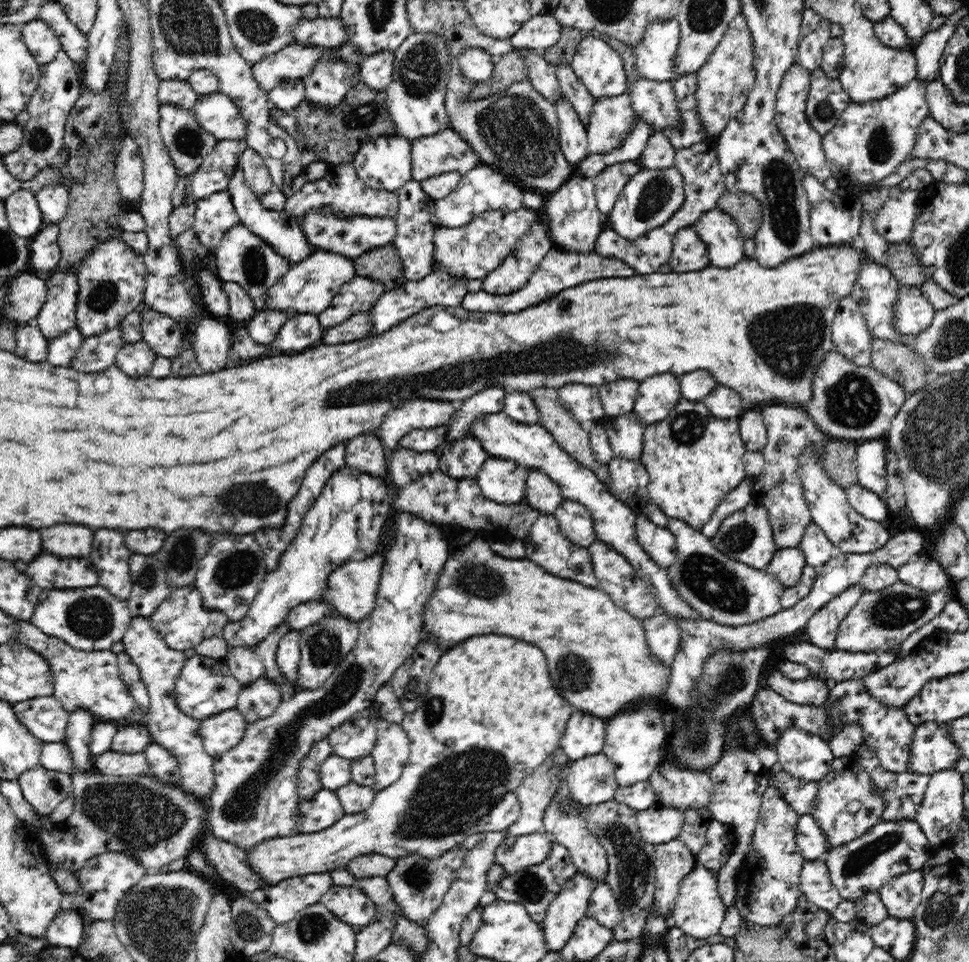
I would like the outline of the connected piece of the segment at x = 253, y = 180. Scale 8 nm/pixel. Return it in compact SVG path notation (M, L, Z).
M248 147L240 154L239 166L252 192L263 195L274 190L274 183L262 156Z

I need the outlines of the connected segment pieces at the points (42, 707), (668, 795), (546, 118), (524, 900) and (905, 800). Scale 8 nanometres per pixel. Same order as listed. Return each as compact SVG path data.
M54 695L11 704L16 718L44 743L64 743L68 710Z
M660 764L649 776L650 784L654 787L657 802L665 808L690 810L690 808L707 808L712 798L713 784L708 772L689 771L686 768L674 768Z
M530 80L518 81L497 93L482 93L476 99L468 100L458 92L448 92L445 94L445 107L449 127L467 141L481 159L481 163L502 173L510 182L519 185L524 192L554 192L573 175L573 168L564 159L559 143L556 107L534 88Z
M554 842L549 858L543 860L541 864L531 865L504 878L495 888L497 899L504 900L506 903L520 904L528 913L534 922L541 924L544 921L547 909L552 900L562 886L572 880L578 874L576 866L573 864L569 851L558 842Z
M862 742L857 748L857 759L862 769L867 770L872 778L872 787L878 790L882 799L886 803L882 815L882 821L915 820L915 814L921 805L922 799L927 789L931 774L915 773L910 770L902 773L887 771L876 761L874 750L870 749L866 743Z

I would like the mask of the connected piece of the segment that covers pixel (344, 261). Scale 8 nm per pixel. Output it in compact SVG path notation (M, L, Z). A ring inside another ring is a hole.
M320 248L300 262L292 264L290 270L268 290L264 298L266 299L264 308L319 315L329 307L340 287L355 276L355 266L349 256Z

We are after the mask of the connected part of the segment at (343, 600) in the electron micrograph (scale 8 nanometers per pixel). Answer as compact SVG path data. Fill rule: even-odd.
M379 550L360 561L346 561L327 578L326 592L320 600L334 606L340 615L359 622L368 616L376 604L378 584L385 564L384 551Z

